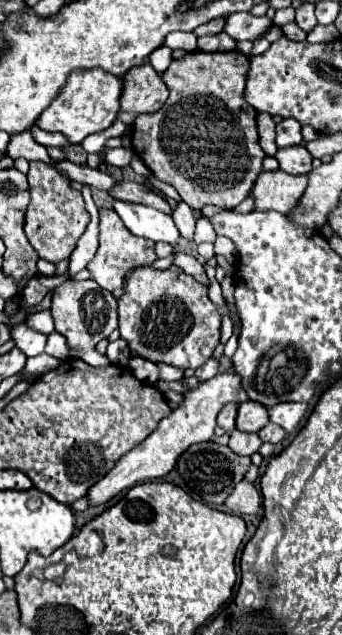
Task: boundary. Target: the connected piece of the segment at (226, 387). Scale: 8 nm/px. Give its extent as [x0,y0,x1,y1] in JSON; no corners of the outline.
[87,371,247,507]

